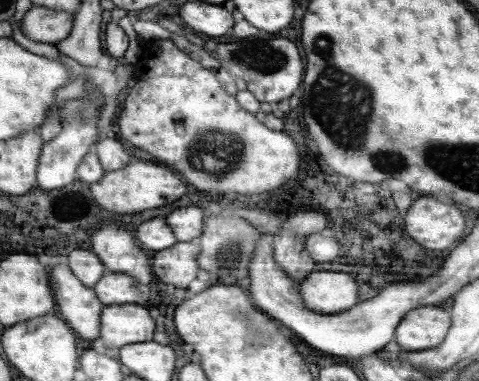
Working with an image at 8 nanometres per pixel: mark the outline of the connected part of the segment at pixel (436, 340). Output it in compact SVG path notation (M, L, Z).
M423 306L403 317L395 333L395 342L403 350L429 351L445 341L451 326L451 318L437 306Z

